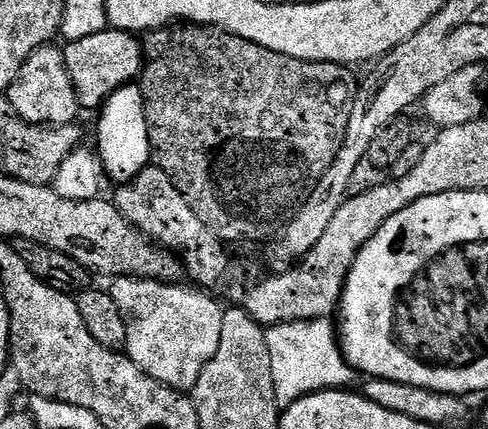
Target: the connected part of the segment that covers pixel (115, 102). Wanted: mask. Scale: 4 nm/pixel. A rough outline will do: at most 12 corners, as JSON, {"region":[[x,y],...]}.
{"region":[[141,87],[119,88],[99,111],[104,177],[124,184],[150,165]]}

